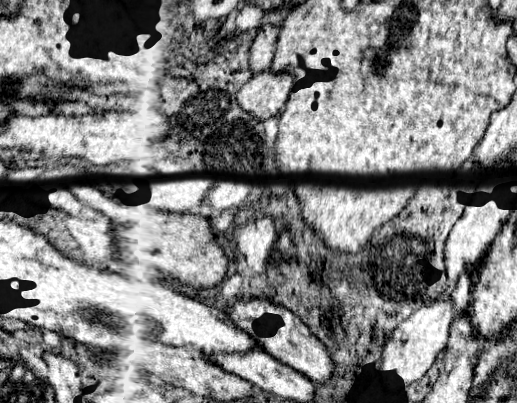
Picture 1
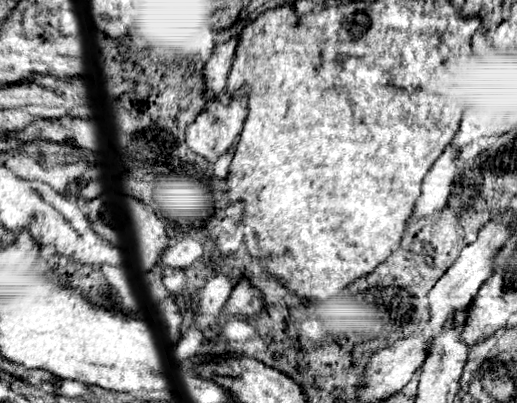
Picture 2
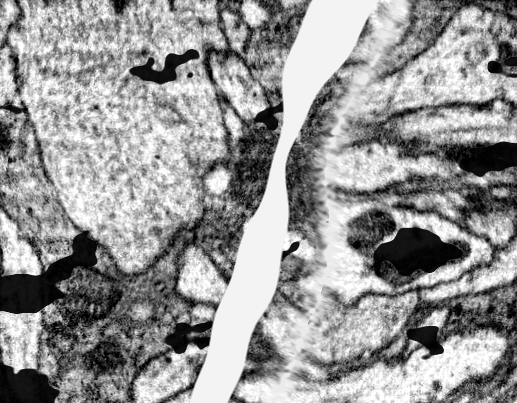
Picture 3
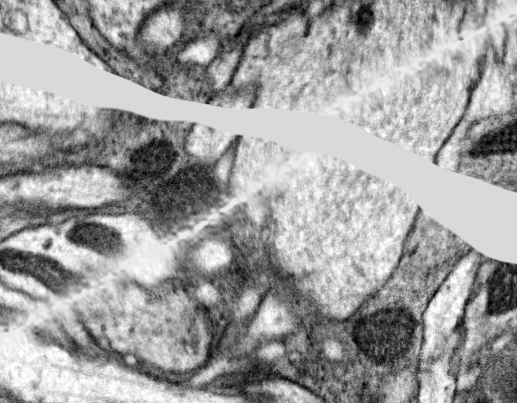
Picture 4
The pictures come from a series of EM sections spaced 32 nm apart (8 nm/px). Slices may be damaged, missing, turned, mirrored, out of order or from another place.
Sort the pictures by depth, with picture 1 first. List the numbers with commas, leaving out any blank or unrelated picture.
1, 2, 4, 3

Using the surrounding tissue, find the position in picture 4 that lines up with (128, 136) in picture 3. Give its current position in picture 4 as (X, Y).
(340, 177)

